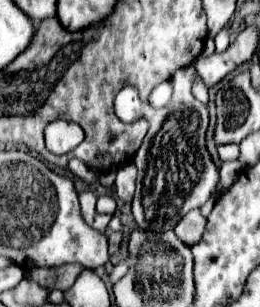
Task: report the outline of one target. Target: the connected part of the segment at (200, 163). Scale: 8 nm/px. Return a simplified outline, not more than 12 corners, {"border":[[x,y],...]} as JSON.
{"border":[[194,66],[164,108],[126,86],[116,114],[150,130],[134,154],[140,228],[176,226],[214,192]]}

